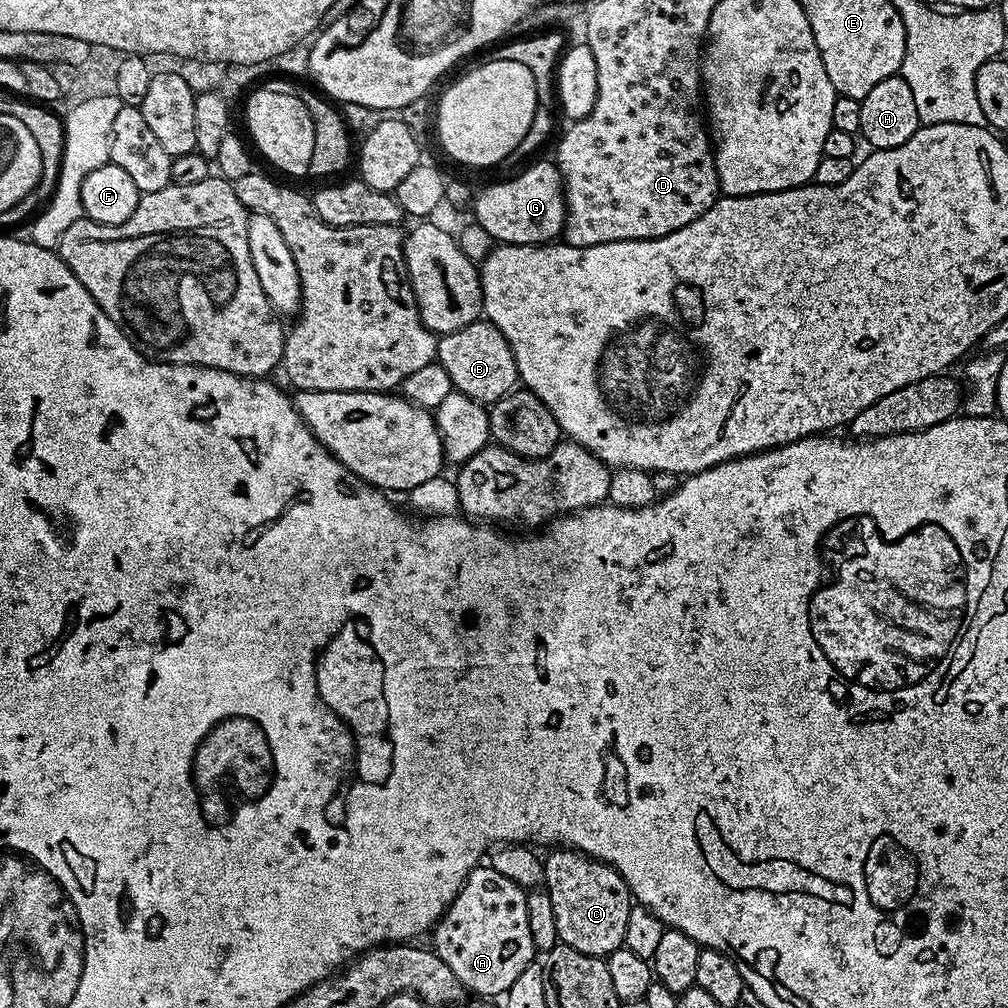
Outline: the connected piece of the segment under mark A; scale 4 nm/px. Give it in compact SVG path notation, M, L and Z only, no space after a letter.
M477 866L464 877L464 884L452 903L449 904L440 921L430 933L430 947L433 952L454 970L458 982L464 984L469 993L477 992L480 996L503 997L514 986L518 974L533 963L537 955L534 938L530 938L530 922L526 922L528 913L528 892L520 888L506 874L498 874L498 870L487 866Z

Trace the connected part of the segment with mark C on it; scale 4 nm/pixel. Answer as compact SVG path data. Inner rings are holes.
M552 850L544 860L544 882L550 903L554 905L554 922L558 922L559 943L574 946L582 954L607 958L611 952L625 947L626 924L634 905L626 882L608 864L575 850Z

